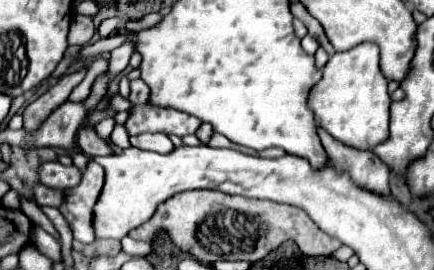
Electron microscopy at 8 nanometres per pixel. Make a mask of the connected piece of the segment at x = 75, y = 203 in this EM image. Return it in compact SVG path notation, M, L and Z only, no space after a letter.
M90 161L84 179L74 189L66 191L66 205L62 205L62 213L68 219L74 239L80 239L84 243L92 243L96 239L92 219L94 219L94 205L100 197L104 185L104 169Z

